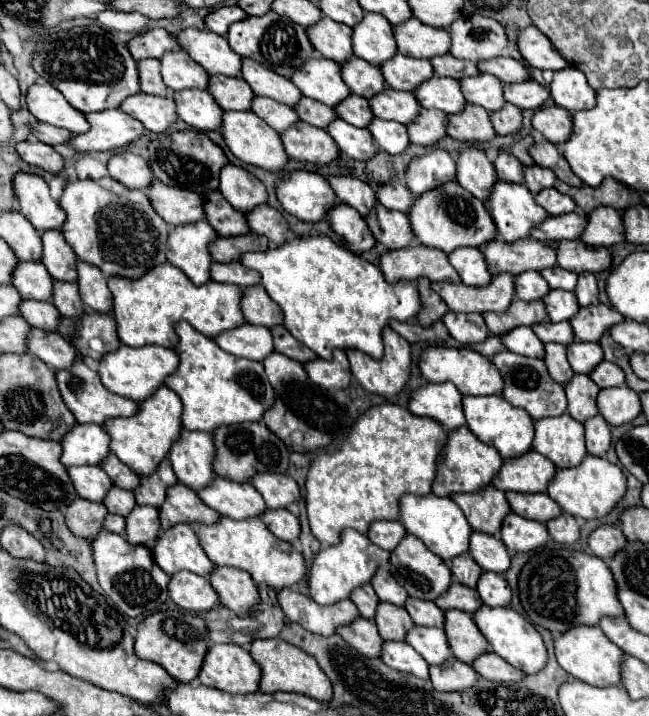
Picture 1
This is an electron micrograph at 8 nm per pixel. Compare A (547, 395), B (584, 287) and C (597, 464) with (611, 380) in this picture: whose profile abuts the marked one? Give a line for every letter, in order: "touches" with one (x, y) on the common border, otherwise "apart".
A: apart
B: apart
C: apart

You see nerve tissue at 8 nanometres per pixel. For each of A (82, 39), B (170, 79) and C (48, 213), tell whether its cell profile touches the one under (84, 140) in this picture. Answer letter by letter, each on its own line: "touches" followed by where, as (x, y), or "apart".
A: touches (102, 110)
B: apart
C: apart

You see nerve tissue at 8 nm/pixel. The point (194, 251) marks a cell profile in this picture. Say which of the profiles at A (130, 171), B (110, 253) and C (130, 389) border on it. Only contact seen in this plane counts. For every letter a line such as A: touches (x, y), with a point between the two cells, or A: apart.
A: apart
B: touches (167, 245)
C: apart

